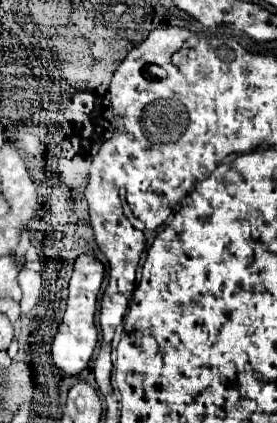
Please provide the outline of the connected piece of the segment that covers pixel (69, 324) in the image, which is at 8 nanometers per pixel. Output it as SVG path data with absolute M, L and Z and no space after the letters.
M83 254L75 260L73 276L69 282L69 298L67 298L67 310L61 318L61 324L57 328L57 334L51 344L51 360L57 366L59 374L63 378L77 376L81 370L87 368L95 344L97 344L97 328L95 328L95 308L97 308L97 294L103 280L103 264L93 254Z

